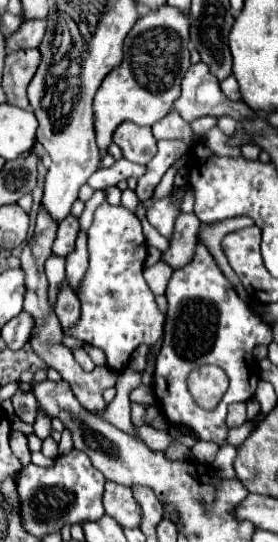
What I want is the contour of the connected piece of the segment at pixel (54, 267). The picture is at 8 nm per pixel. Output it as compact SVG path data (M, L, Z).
M51 255L45 263L45 273L47 273L47 281L49 281L49 305L53 309L57 291L63 283L63 277L65 277L65 259Z

